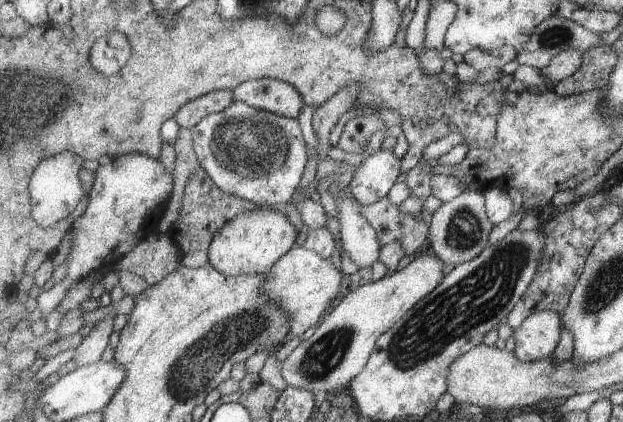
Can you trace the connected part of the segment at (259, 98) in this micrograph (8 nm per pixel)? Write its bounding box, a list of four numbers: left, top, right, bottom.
[234,77,305,120]

